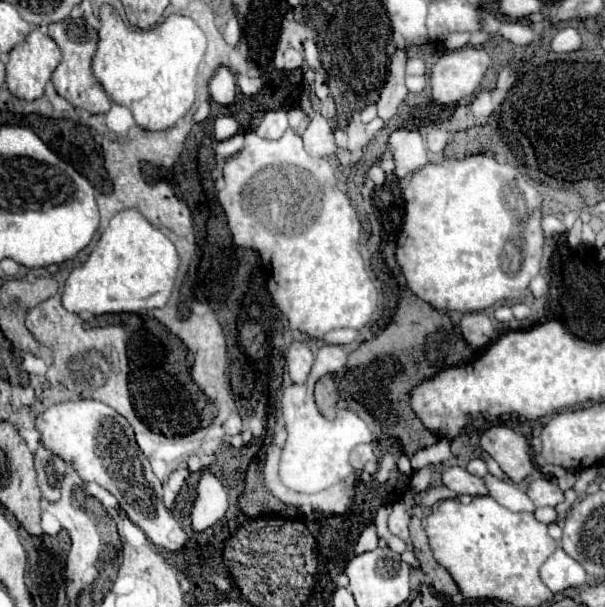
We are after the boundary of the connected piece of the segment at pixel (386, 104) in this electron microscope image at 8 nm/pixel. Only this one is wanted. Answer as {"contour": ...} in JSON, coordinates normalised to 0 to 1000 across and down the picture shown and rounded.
{"contour":[[[656,79],[646,92],[640,135],[623,165],[623,188],[633,188],[633,194],[650,194],[660,171],[669,165],[676,152],[669,145],[669,105],[673,105],[673,79]]]}

